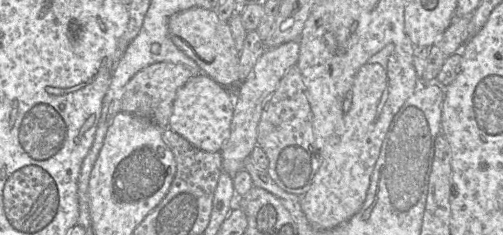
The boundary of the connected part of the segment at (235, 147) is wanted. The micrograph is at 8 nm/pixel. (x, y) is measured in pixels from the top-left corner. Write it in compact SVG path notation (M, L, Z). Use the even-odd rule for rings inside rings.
M298 40L284 43L273 49L266 49L257 60L249 76L235 90L235 106L230 128L230 135L222 150L222 169L233 178L239 171L244 170L244 161L257 145L257 128L267 99L276 90L285 72L295 66L299 57L300 44Z

